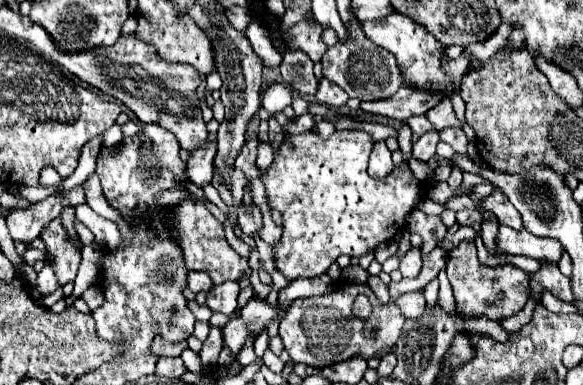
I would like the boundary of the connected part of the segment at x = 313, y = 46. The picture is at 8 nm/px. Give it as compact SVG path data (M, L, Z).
M318 22L314 24L296 24L292 30L292 40L290 40L290 46L284 46L284 48L290 48L290 50L304 50L312 62L318 62L322 58L322 54L326 52L326 44L320 40L320 34L322 34L322 26Z

